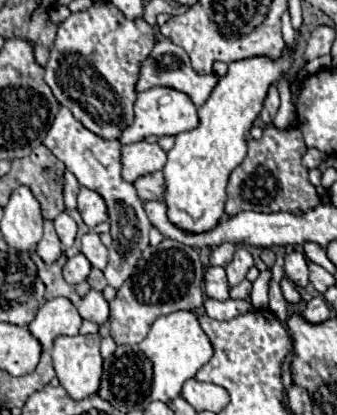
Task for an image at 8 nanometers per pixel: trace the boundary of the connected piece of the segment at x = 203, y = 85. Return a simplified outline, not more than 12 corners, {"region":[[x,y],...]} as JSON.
{"region":[[173,41],[155,45],[137,91],[167,85],[201,107],[217,75],[197,75]]}

